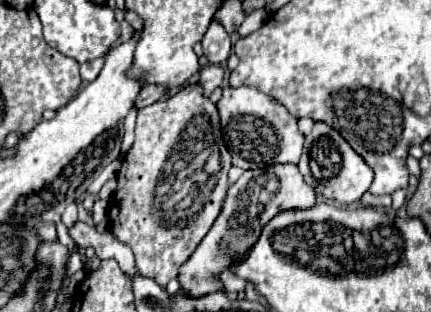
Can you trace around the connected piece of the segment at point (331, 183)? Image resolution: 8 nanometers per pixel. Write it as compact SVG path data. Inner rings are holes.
M316 122L314 128L312 128L312 132L306 136L306 144L304 144L304 152L302 152L302 158L300 158L300 162L298 162L298 168L302 170L302 176L306 178L306 182L310 182L310 184L318 190L318 194L322 194L322 196L326 196L326 198L332 198L332 200L336 200L336 202L340 202L340 204L358 202L358 200L362 198L362 194L370 188L372 178L374 178L374 172L372 172L372 168L366 164L366 160L346 142L346 138L344 138L338 130L334 130L334 128L328 126L326 122ZM318 136L328 136L328 138L338 146L338 150L340 150L340 154L342 154L342 170L336 174L336 178L316 180L316 178L312 176L312 172L310 172L310 144L312 144L312 140L316 140Z

